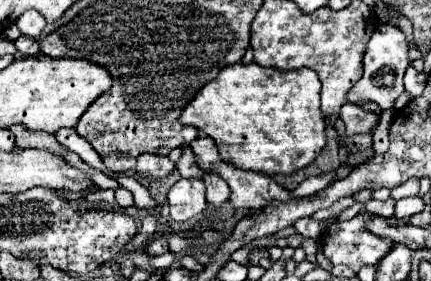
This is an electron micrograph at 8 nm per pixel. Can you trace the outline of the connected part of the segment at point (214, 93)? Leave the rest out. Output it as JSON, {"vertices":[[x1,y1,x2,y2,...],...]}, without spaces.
{"vertices":[[232,64,208,82,178,118,210,136,224,162,268,176,294,174,312,164,326,146,326,120,320,110,320,80,314,70,274,70,258,64]]}

